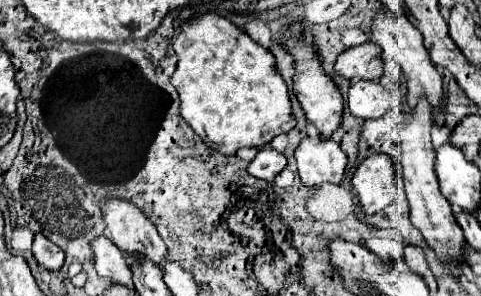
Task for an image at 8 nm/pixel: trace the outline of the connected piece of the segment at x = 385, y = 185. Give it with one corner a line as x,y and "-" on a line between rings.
384,153
370,155
352,177
352,191
366,215
376,215
394,201
396,183
392,159

